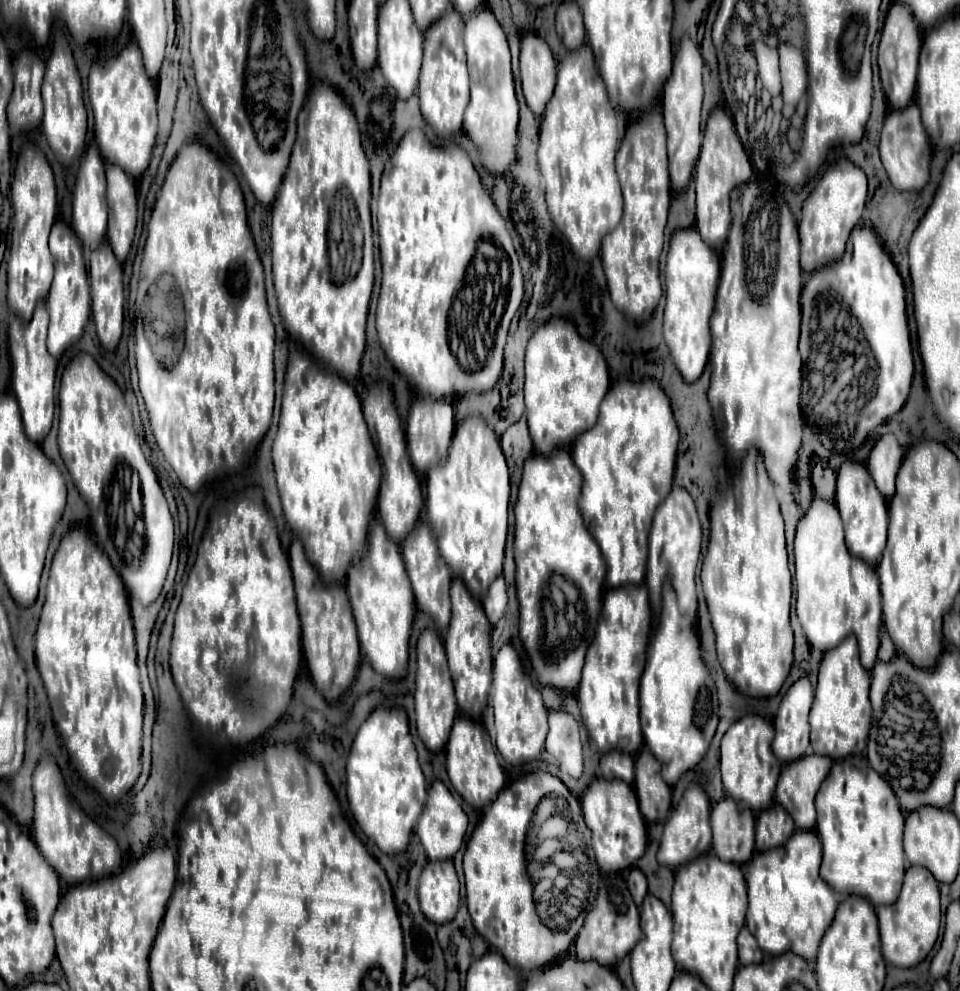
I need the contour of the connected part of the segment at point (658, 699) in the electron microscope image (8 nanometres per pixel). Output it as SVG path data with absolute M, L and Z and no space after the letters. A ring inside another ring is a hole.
M670 585L664 587L664 597L662 597L662 615L660 615L660 625L654 631L652 643L648 647L648 661L646 669L640 679L640 723L642 723L642 735L644 735L644 745L658 757L662 763L662 777L664 781L674 787L678 779L686 773L692 771L702 757L706 755L712 737L716 733L718 725L718 705L710 709L696 709L696 701L700 695L700 689L708 689L710 697L714 699L715 683L702 659L702 649L700 649L700 638L692 629L682 627L682 613L678 611L678 601Z

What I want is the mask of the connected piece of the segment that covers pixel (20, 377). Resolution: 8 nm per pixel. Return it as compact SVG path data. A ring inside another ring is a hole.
M38 303L34 309L34 317L30 323L22 325L22 321L12 319L10 325L10 355L12 355L12 389L14 397L20 405L24 431L36 445L48 435L54 417L54 379L56 379L56 361L50 357L46 349L46 333L48 333L48 311L44 303Z

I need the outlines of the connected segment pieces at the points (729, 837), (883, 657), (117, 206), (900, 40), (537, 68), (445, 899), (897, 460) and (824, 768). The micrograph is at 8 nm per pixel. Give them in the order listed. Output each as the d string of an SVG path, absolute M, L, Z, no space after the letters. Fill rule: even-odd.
M726 797L712 807L712 853L728 863L742 865L754 855L754 813L738 811L734 799Z
M882 633L882 637L880 637L880 651L878 651L878 659L880 659L880 661L890 661L890 657L894 657L894 655L896 655L896 649L894 649L890 637L888 637L886 633Z
M106 165L108 179L108 241L120 263L126 261L136 231L136 187L122 169Z
M894 3L886 15L882 39L880 39L880 51L878 51L878 65L880 65L880 77L882 77L882 89L886 93L886 99L892 109L906 109L916 93L916 71L918 71L918 53L922 47L920 29L910 13L910 9L902 3Z
M524 35L520 51L520 75L526 103L540 119L546 109L546 101L550 101L554 93L556 81L556 63L544 39L536 35Z
M450 859L430 861L418 883L418 901L424 917L436 925L454 919L460 905L460 883Z
M892 433L884 435L872 449L870 457L868 457L868 471L874 479L874 483L878 485L878 491L882 493L882 497L886 501L892 499L894 495L894 481L898 475L898 469L902 465L902 447L898 445L896 437Z
M810 755L810 757L802 757L790 765L782 767L778 785L776 785L776 803L782 805L786 809L786 813L790 813L790 817L794 817L794 827L798 829L814 829L816 825L816 809L814 809L814 797L822 785L822 781L826 779L826 773L830 771L832 761L828 757L818 757L818 755Z

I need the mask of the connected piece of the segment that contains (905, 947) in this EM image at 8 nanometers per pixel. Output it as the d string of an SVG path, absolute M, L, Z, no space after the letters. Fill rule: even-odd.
M910 867L904 875L900 899L894 905L876 909L880 923L882 955L894 967L914 967L926 959L940 933L940 891L932 873L924 867Z

